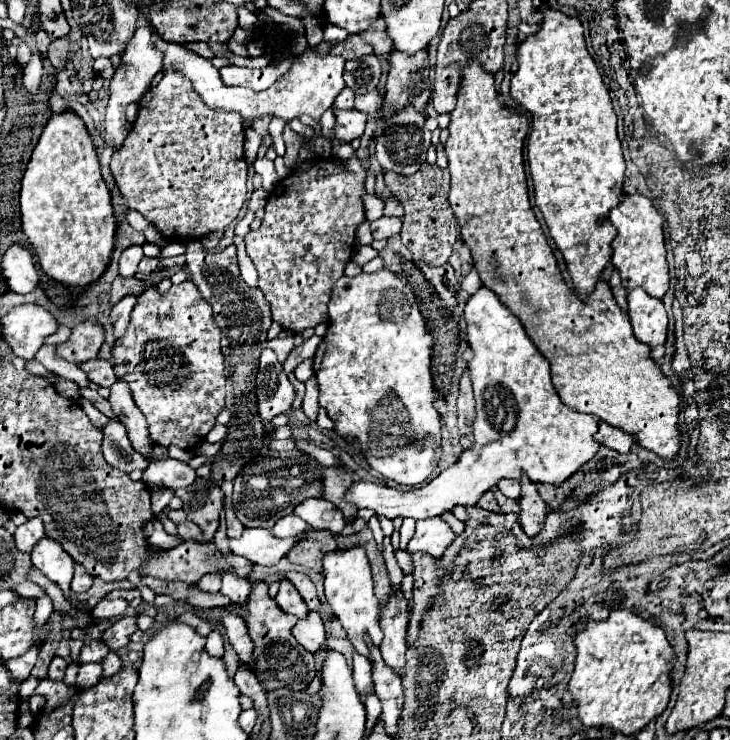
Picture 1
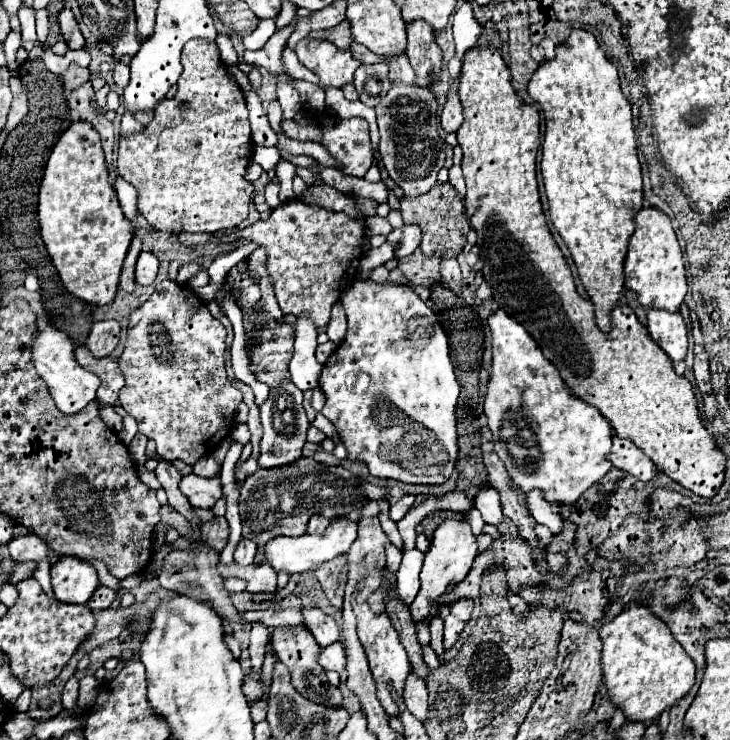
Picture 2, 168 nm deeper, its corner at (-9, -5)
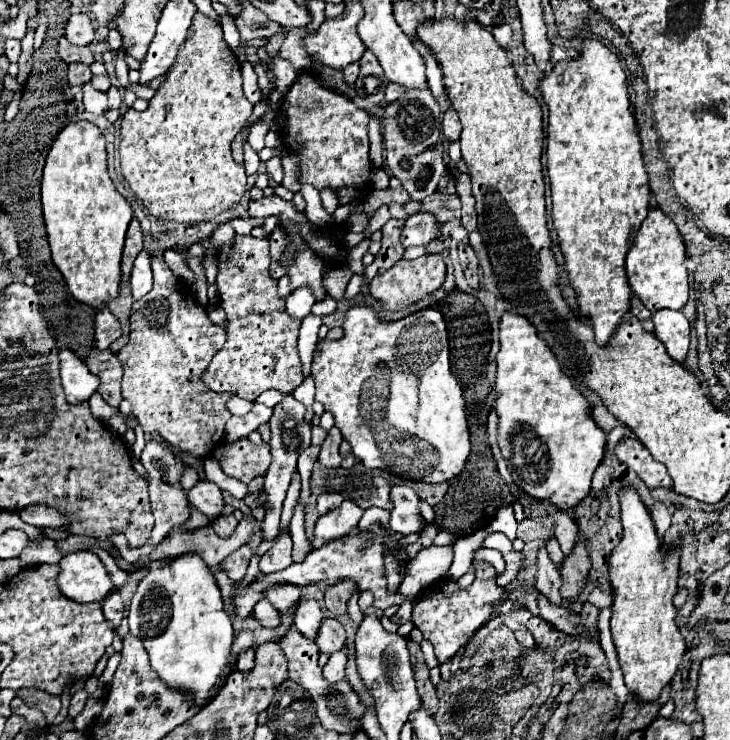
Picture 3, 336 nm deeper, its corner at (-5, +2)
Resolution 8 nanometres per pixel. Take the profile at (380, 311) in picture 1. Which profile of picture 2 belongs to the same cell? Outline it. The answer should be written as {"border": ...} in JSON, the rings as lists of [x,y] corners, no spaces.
{"border":[[[356,280],[352,282],[342,298],[340,298],[344,310],[346,310],[346,320],[348,320],[348,334],[344,342],[334,350],[334,354],[328,358],[328,362],[322,368],[320,376],[320,388],[326,396],[326,404],[322,414],[338,428],[340,438],[348,450],[350,460],[364,462],[370,470],[372,476],[378,478],[394,478],[406,484],[444,484],[458,460],[458,434],[456,434],[456,404],[460,396],[460,386],[454,374],[454,366],[450,362],[450,348],[448,348],[448,338],[442,330],[442,326],[436,320],[436,314],[416,296],[416,292],[410,286],[392,286],[392,284],[374,284],[372,280]]]}

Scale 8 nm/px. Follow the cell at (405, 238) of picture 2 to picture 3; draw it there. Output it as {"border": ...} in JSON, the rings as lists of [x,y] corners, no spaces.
{"border":[[[416,213],[410,215],[404,223],[402,235],[400,235],[400,243],[402,247],[412,247],[412,245],[426,245],[428,241],[438,237],[438,227],[436,227],[436,219],[434,215],[428,213]]]}

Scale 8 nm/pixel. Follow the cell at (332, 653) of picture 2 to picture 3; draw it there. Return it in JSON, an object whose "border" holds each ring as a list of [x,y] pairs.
{"border":[[[336,651],[330,655],[328,663],[324,665],[324,677],[330,683],[338,683],[344,679],[344,665],[346,665],[346,655],[342,651]]]}

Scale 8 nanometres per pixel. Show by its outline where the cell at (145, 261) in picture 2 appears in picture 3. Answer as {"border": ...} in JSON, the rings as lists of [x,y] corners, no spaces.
{"border":[[[140,251],[140,255],[134,261],[134,269],[130,275],[130,287],[134,299],[142,299],[152,289],[152,267],[150,267],[152,255],[150,251]]]}

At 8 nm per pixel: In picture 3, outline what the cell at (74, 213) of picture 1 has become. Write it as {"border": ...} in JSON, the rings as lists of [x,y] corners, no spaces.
{"border":[[[90,121],[68,123],[56,137],[44,165],[42,177],[42,209],[44,223],[48,231],[48,245],[52,251],[52,261],[66,279],[66,285],[74,299],[90,305],[102,307],[118,297],[120,289],[120,257],[124,247],[124,235],[132,219],[132,207],[116,191],[112,179],[106,171],[106,141],[100,129]]]}

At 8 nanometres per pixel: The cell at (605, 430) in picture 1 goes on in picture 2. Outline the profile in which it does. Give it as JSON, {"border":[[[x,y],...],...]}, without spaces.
{"border":[[[614,436],[614,444],[612,444],[608,458],[610,458],[612,466],[636,476],[642,482],[650,482],[660,472],[638,446],[634,446],[630,440],[622,440],[618,436]]]}

